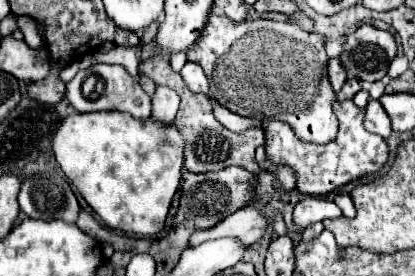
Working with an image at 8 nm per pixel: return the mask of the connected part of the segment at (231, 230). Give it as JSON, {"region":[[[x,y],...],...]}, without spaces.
{"region":[[[245,206],[227,216],[225,220],[217,222],[213,228],[193,232],[189,238],[189,248],[195,248],[205,240],[215,240],[215,238],[235,238],[241,244],[251,246],[263,236],[265,228],[267,228],[267,218],[253,206]]]}

